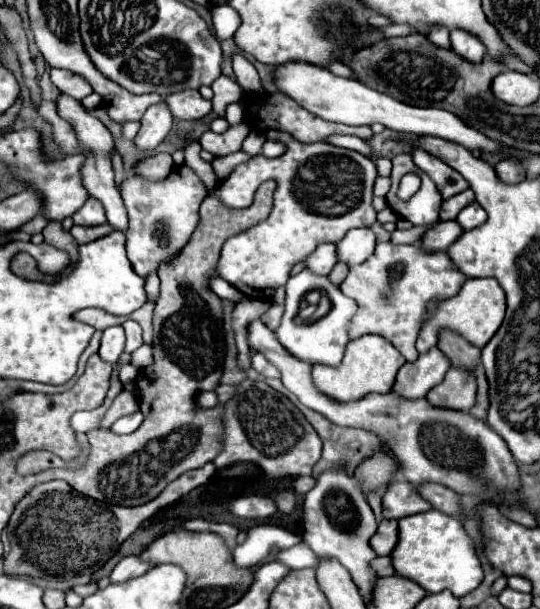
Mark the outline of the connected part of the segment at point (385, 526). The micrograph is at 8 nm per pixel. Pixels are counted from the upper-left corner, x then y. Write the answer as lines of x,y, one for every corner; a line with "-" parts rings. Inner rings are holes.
382,520
378,524
376,534
370,538
370,548
376,554
386,552
386,556
390,556
396,540
398,540
398,522
396,520

